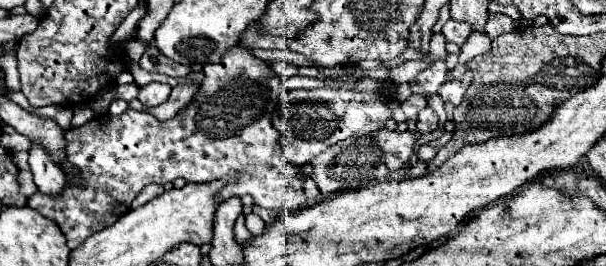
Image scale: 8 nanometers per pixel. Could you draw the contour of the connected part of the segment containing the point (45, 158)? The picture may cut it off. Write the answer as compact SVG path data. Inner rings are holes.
M31 141L29 165L35 177L35 185L41 193L59 193L65 187L65 173L51 159L51 153L39 143Z

